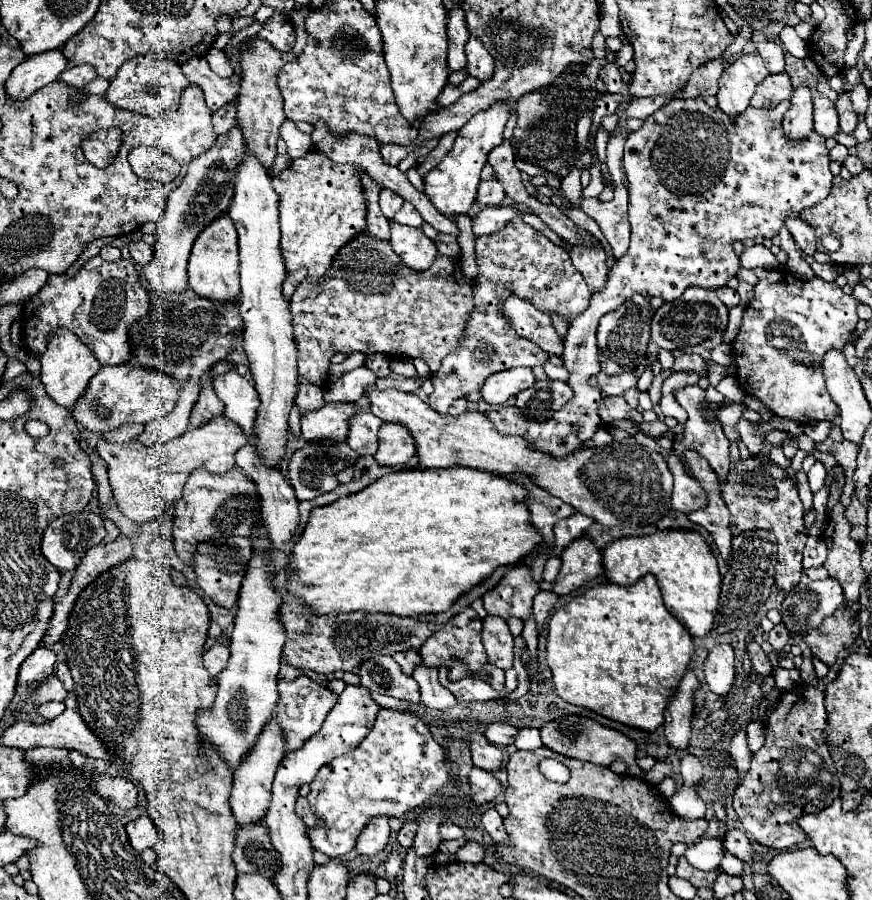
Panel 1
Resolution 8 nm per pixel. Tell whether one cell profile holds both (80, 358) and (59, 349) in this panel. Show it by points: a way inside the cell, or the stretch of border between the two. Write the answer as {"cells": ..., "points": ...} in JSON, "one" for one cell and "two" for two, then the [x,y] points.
{"cells":"one","points":[[81,361]]}

